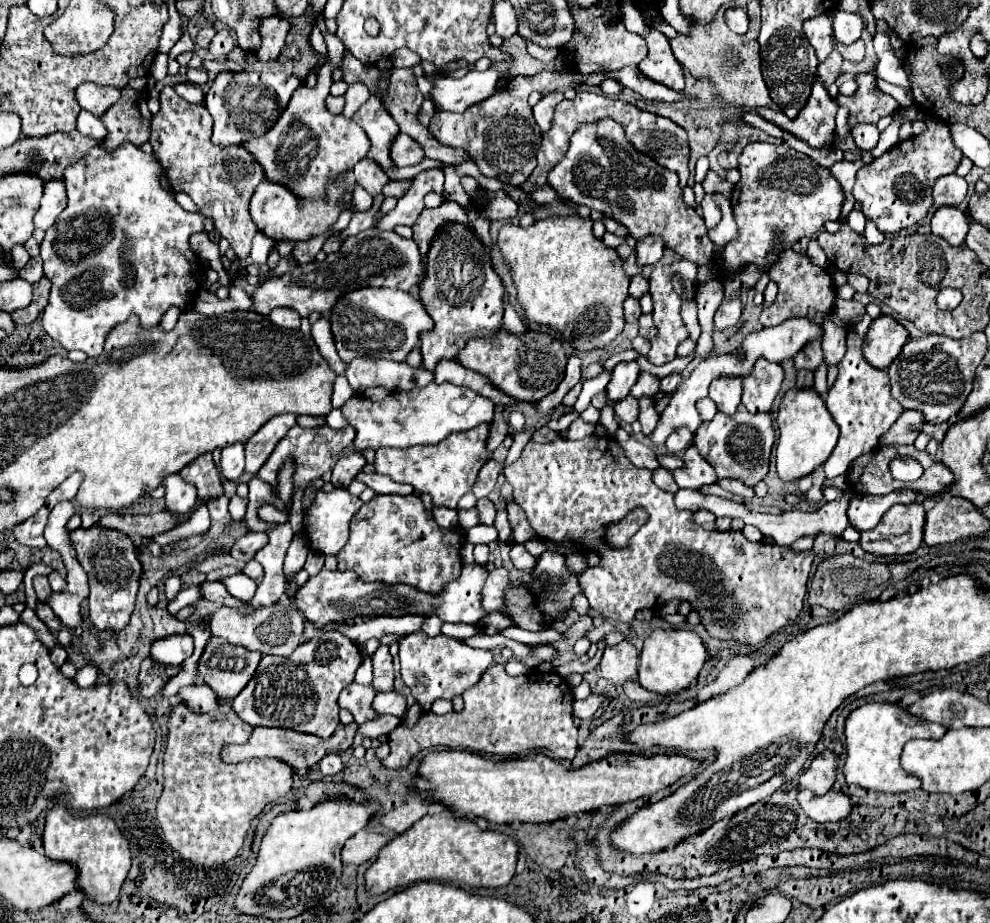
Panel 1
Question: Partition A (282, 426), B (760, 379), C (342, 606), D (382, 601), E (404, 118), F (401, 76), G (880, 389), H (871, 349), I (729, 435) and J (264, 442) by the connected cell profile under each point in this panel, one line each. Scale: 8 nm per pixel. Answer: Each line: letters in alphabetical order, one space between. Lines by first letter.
A J
B
C D
E F
G
H
I

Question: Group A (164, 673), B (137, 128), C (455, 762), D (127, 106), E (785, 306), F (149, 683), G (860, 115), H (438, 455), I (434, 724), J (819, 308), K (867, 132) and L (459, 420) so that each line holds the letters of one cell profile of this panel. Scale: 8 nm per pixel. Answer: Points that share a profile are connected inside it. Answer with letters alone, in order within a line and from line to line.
A F
B D
C
E J
G
H
I
K
L

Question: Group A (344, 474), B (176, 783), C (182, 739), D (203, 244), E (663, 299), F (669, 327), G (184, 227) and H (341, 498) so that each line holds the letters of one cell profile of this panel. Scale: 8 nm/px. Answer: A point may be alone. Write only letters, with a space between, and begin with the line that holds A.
A
B C
D
E F
G
H

